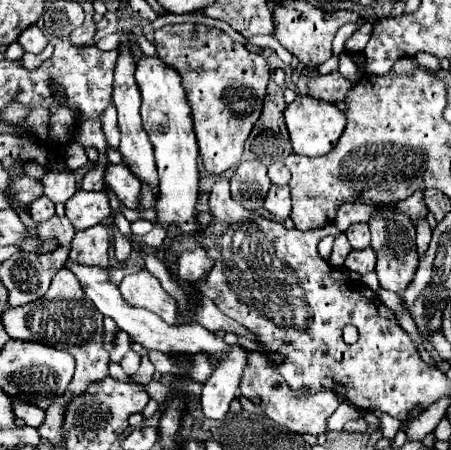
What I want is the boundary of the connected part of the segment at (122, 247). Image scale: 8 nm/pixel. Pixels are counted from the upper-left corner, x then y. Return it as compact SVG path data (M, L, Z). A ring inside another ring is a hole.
M115 224L112 226L111 229L113 232L116 259L119 262L124 263L128 259L132 250L130 240L120 233L118 227Z

